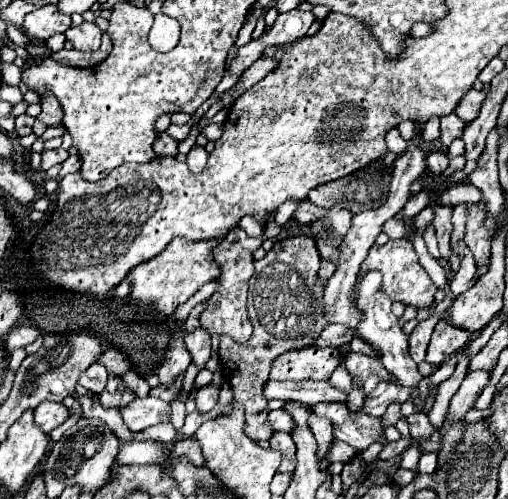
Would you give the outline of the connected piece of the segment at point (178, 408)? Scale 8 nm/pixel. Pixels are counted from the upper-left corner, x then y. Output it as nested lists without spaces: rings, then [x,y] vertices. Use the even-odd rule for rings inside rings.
[[[173,401],[171,403],[171,407],[173,407],[173,413],[171,413],[171,423],[173,423],[173,427],[179,431],[181,427],[183,427],[183,419],[185,419],[185,401]]]

